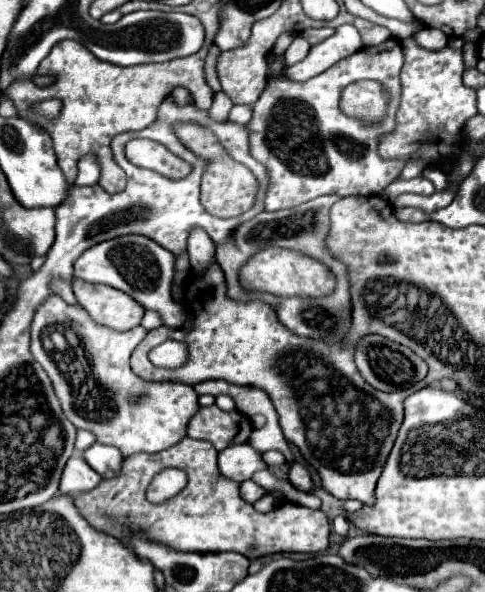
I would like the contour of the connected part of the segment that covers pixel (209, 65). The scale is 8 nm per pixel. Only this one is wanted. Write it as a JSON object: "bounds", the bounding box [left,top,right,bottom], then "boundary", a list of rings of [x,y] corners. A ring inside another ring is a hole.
{"bounds":[205,44,221,94],"boundary":[[[213,44],[211,48],[209,48],[209,54],[207,54],[207,58],[205,58],[205,80],[207,80],[207,84],[211,86],[211,90],[217,94],[217,92],[221,92],[221,86],[219,86],[219,80],[217,80],[217,72],[215,72],[215,60],[217,60],[217,56],[219,56],[219,48]]]}

